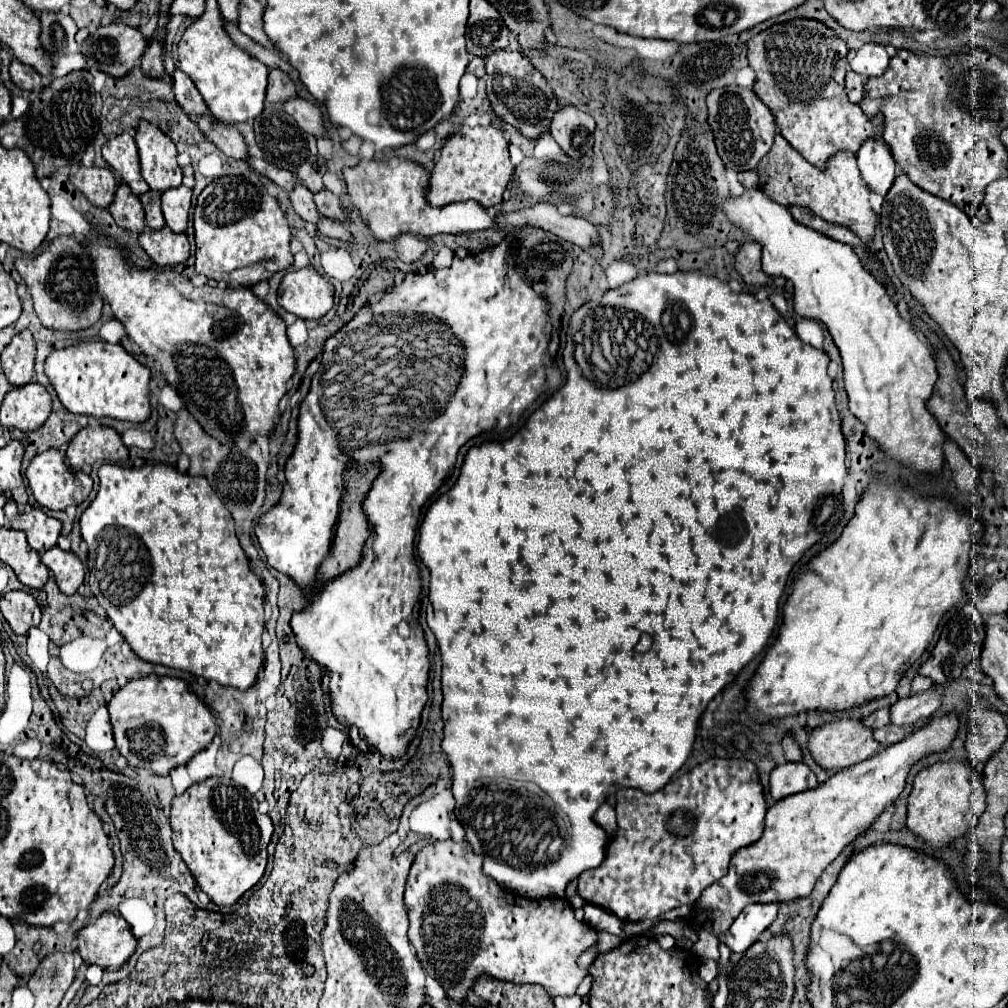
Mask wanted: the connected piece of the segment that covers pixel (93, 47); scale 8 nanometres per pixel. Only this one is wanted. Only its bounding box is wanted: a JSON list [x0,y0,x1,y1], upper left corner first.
[80,23,148,77]

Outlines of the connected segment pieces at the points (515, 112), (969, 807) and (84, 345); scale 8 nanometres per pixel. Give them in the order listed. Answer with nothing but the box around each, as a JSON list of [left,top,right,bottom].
[[486,49,556,139],[906,759,984,849],[44,341,150,423]]

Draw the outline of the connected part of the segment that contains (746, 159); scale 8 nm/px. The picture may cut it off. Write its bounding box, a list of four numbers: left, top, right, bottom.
[706,85,776,171]

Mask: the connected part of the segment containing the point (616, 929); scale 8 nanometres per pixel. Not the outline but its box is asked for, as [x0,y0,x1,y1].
[590,915,622,937]

